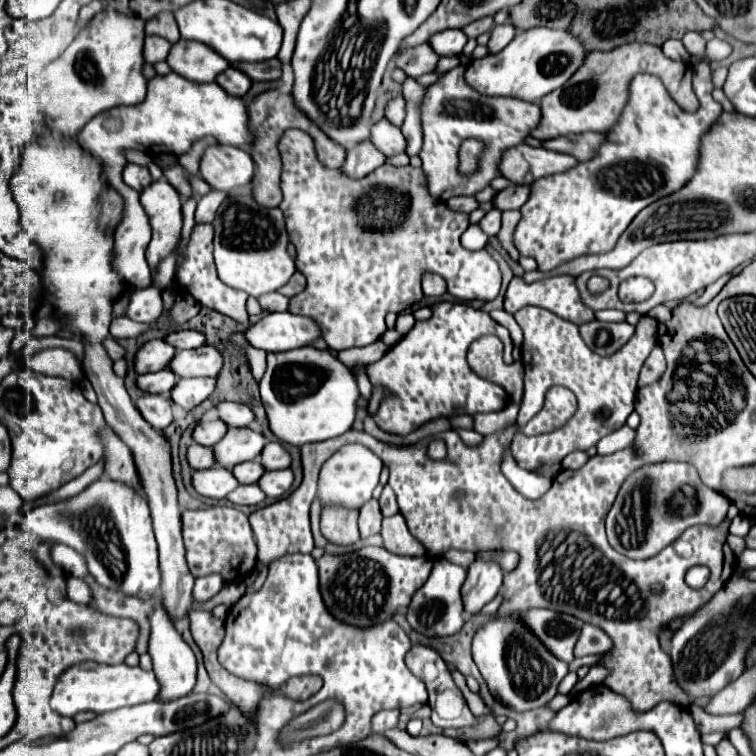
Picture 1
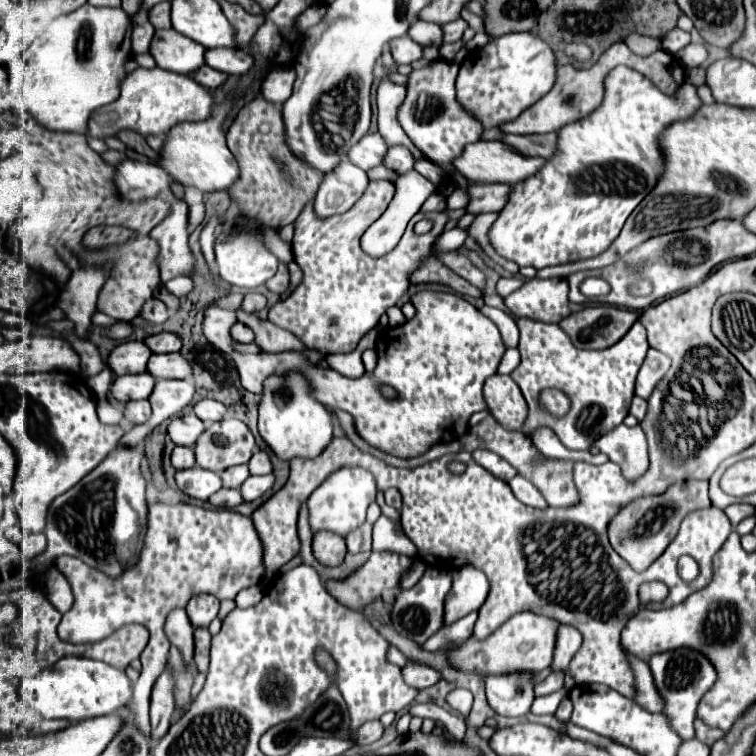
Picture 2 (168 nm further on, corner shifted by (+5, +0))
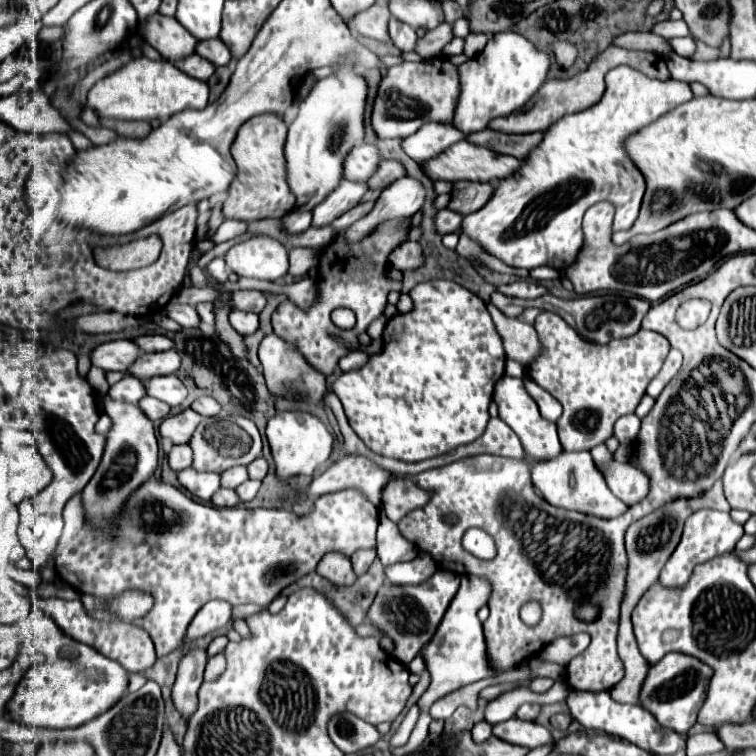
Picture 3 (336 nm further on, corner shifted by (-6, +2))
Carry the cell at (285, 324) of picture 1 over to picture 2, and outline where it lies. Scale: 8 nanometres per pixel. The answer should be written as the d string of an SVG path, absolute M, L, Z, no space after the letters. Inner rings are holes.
M236 321L236 323L232 325L232 339L240 341L240 343L252 343L252 341L254 341L254 333L252 333L244 323Z

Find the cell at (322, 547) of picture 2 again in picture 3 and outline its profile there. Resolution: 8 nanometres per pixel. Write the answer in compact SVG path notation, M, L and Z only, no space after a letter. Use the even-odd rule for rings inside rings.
M327 553L317 565L317 573L335 585L353 585L357 577L351 559L343 553Z

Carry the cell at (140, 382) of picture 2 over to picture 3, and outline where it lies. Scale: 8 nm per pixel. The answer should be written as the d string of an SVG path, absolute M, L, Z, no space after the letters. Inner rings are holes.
M125 375L119 383L115 383L109 389L109 395L119 401L137 403L139 399L143 399L147 395L147 389L145 389L145 383L141 379L137 379L135 375Z

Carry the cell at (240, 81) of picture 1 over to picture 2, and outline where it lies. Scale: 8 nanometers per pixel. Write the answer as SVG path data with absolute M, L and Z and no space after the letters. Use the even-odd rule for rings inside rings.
M204 65L204 67L200 67L200 71L192 73L192 79L206 89L216 89L218 85L222 85L226 81L226 75L222 71L216 71L216 69Z

